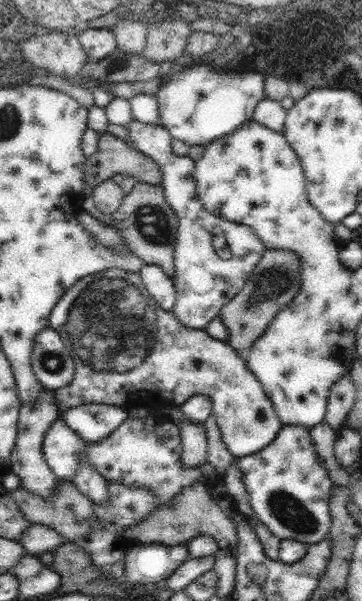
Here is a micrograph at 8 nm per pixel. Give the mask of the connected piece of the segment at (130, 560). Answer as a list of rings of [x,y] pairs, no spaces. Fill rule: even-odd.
[[[187,542],[183,544],[129,544],[125,550],[125,580],[131,584],[157,584],[161,578],[169,578],[187,558]]]

